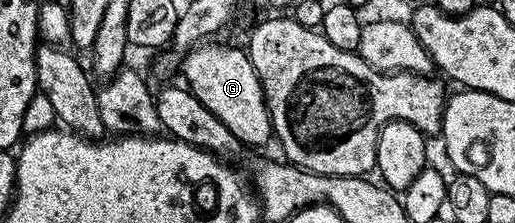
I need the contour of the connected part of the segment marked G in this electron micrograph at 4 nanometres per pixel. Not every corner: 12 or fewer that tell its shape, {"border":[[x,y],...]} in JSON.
{"border":[[200,44],[181,77],[244,146],[273,137],[242,48]]}

